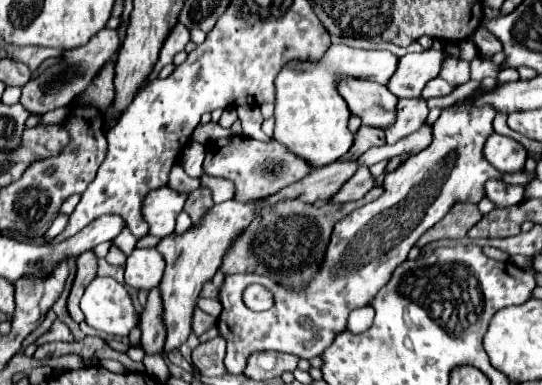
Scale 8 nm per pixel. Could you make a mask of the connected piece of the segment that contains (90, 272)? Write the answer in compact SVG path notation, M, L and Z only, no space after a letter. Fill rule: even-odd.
M88 251L88 253L82 253L80 257L76 257L76 277L74 277L68 301L66 301L68 313L76 323L84 321L84 315L82 315L78 303L80 303L80 297L82 297L84 289L92 281L92 277L96 277L96 257L94 257L92 251Z

